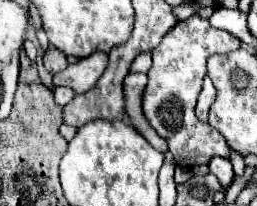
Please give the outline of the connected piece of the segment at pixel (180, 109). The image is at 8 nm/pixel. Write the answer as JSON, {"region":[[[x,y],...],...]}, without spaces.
{"region":[[[192,16],[178,22],[152,50],[152,68],[148,72],[148,86],[142,96],[144,116],[152,128],[168,142],[170,152],[178,166],[192,168],[204,162],[210,162],[212,156],[230,158],[230,146],[224,136],[206,122],[200,122],[194,114],[196,98],[202,90],[202,78],[206,76],[206,58],[210,54],[224,54],[238,50],[238,38],[230,32],[212,28],[208,20]]]}

